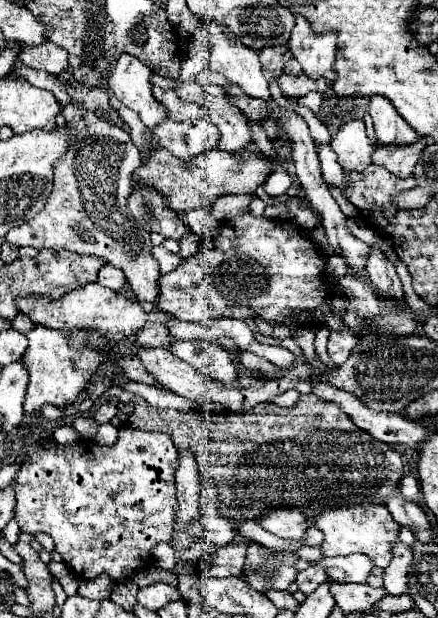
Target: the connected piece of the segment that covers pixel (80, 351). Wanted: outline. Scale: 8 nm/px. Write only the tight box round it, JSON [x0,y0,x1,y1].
[22,324,110,414]

